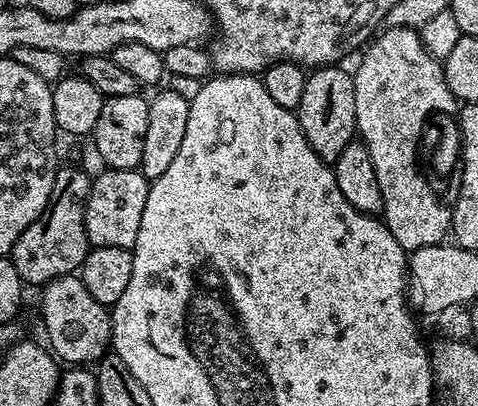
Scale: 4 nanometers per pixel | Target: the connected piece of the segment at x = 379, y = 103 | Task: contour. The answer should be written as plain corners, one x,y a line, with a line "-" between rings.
384,28
363,51
359,66
353,69
355,98
357,99
355,128
358,140
363,142
363,146
367,148
373,159
373,171
377,174
377,187
381,187
381,199
383,200
381,220
404,251
444,244
452,232
451,209
443,206
442,199
431,190
426,175
419,170
420,141
423,137
423,130
428,126
428,121
436,113
451,115
457,109
457,102
453,91
449,91
449,83
443,74
440,58
432,57
423,45
423,40
419,38
418,32
413,29

